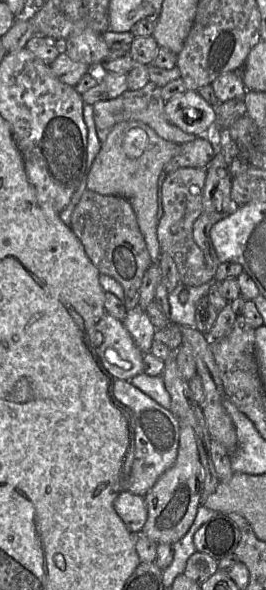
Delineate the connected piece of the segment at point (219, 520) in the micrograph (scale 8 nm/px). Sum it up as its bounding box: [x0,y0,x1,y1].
[193,513,239,561]

